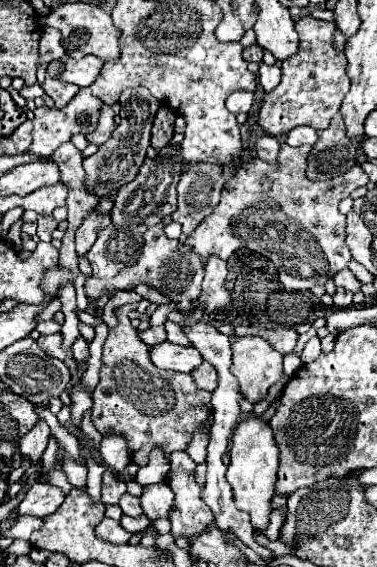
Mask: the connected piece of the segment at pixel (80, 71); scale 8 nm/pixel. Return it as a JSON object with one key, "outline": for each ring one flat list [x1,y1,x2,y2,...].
{"outline":[[85,56,81,60,69,60,67,64,51,62,47,72,51,74,61,74,61,80,77,84,79,88,87,88,95,82,95,78,101,74,103,68,103,60,99,60,97,56]]}

